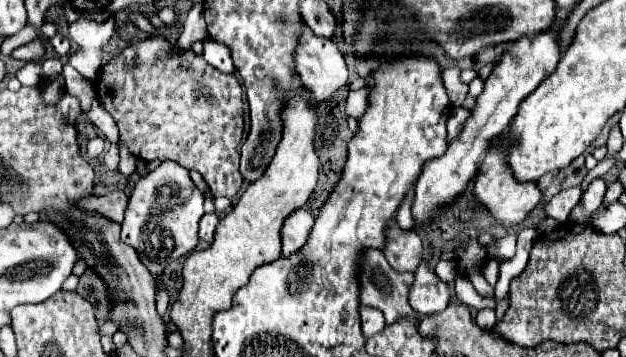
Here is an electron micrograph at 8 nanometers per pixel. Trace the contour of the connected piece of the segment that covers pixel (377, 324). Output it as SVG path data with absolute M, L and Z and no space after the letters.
M360 307L360 317L362 317L362 333L364 337L372 337L384 329L384 319L380 311L374 311L372 307Z

